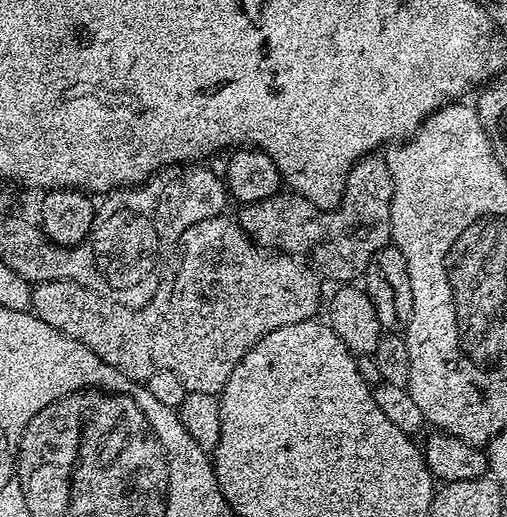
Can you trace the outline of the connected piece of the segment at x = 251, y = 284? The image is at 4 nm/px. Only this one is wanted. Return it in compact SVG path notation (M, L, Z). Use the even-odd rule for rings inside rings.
M220 214L213 218L205 218L205 222L197 222L193 226L189 226L189 230L185 230L185 234L181 234L171 255L162 265L157 294L153 294L153 298L144 308L126 308L117 302L107 300L93 290L85 290L85 286L77 286L77 282L45 282L34 285L31 289L31 311L37 318L41 318L41 322L49 322L49 326L53 326L53 330L81 342L81 346L93 350L93 354L97 354L97 358L101 358L101 362L109 362L109 366L113 366L113 370L121 370L121 374L125 374L131 380L146 382L150 376L157 374L157 370L170 370L172 374L177 374L177 378L181 378L181 382L187 387L188 392L219 394L222 393L225 382L229 382L229 374L233 374L237 362L241 362L241 358L245 358L249 349L265 334L269 334L273 330L281 330L281 326L293 326L302 320L312 319L318 308L320 311L318 279L320 280L320 277L317 275L316 269L308 266L302 259L286 256L284 252L268 254L255 241L249 239L243 227L239 225L238 219L231 217L230 220L227 214Z

